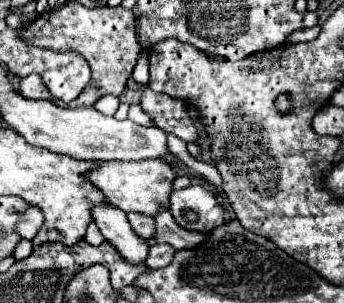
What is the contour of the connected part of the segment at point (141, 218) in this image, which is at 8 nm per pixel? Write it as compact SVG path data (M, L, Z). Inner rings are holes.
M128 213L128 221L132 225L132 229L144 237L144 239L152 239L156 235L156 221L154 217L146 217L146 215L138 215L138 213Z

